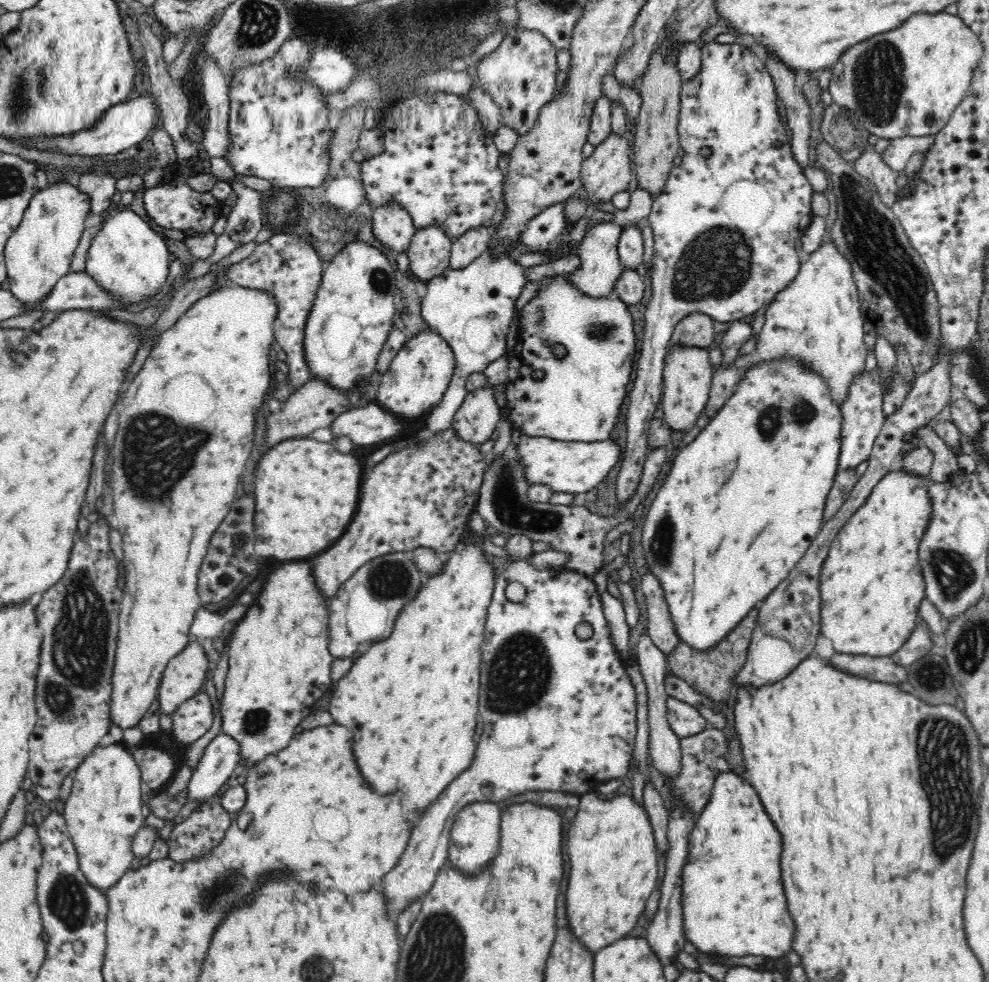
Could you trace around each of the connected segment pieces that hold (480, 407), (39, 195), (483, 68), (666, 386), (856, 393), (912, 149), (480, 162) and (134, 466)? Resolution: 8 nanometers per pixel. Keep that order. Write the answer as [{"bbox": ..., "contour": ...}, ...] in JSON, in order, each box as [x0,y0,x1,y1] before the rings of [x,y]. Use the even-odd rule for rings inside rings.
[{"bbox":[452,387,500,444],"contour":[[[492,387],[467,392],[453,418],[452,427],[459,438],[470,444],[484,444],[500,420],[500,407]]]},{"bbox":[4,181,91,309],"contour":[[[66,181],[48,186],[41,191],[35,190],[20,226],[8,238],[4,248],[8,290],[30,309],[42,303],[56,283],[71,272],[72,258],[91,205],[89,194],[80,192],[78,187]]]},{"bbox":[476,30,558,136],"contour":[[[520,30],[514,32],[499,44],[499,46],[486,58],[476,62],[476,72],[478,80],[476,84],[490,94],[494,102],[500,108],[500,124],[516,131],[518,136],[526,134],[539,114],[539,110],[544,108],[547,102],[550,102],[557,94],[556,74],[558,74],[557,48],[546,39],[540,32],[531,32],[530,30]]]},{"bbox":[661,346,714,436],"contour":[[[668,346],[664,358],[663,393],[661,396],[663,422],[674,430],[678,436],[680,432],[690,433],[700,412],[704,410],[711,389],[714,366],[708,359],[708,349],[697,346]]]},{"bbox":[837,372,886,472],"contour":[[[865,372],[848,387],[848,396],[841,406],[842,430],[841,447],[837,472],[856,468],[864,460],[869,460],[876,437],[880,434],[886,415],[883,411],[883,390],[876,378],[875,372]]]},{"bbox":[881,135,935,173],"contour":[[[935,135],[903,136],[889,141],[890,144],[881,154],[881,157],[892,170],[898,173],[905,170],[912,154],[916,154],[916,152],[925,153],[934,144]]]},{"bbox":[361,91,503,241],"contour":[[[444,91],[425,93],[419,92],[412,96],[412,98],[401,98],[396,103],[392,104],[392,108],[384,114],[384,127],[379,130],[380,136],[383,137],[383,151],[382,154],[372,157],[371,159],[364,160],[361,163],[361,181],[365,188],[367,202],[372,208],[384,206],[391,202],[401,204],[402,208],[408,211],[412,217],[414,226],[418,228],[426,228],[426,226],[439,226],[446,235],[456,241],[460,236],[463,236],[468,230],[472,228],[480,228],[480,226],[490,227],[492,218],[494,218],[498,202],[503,194],[503,171],[498,167],[498,160],[500,160],[500,151],[494,145],[493,135],[487,133],[482,127],[480,119],[478,119],[478,111],[470,105],[470,100],[467,96],[460,96],[456,94],[447,94]]]},{"bbox":[110,283,278,731],"contour":[[[230,283],[222,286],[221,289],[208,293],[200,298],[178,321],[162,332],[155,346],[151,348],[150,354],[138,374],[128,380],[122,392],[122,404],[120,404],[120,428],[114,440],[114,478],[112,478],[112,498],[114,498],[114,514],[112,522],[122,535],[123,559],[120,561],[124,565],[125,586],[123,589],[123,599],[119,612],[119,633],[115,652],[115,663],[112,675],[112,694],[110,705],[110,719],[112,723],[119,726],[123,731],[136,727],[138,722],[148,716],[148,708],[157,698],[157,690],[164,672],[174,656],[180,654],[190,643],[191,624],[195,612],[202,606],[197,586],[200,565],[207,555],[207,548],[210,544],[211,536],[214,531],[224,522],[226,512],[230,510],[230,504],[238,492],[238,482],[248,456],[254,446],[254,424],[256,424],[256,414],[258,408],[264,404],[264,398],[272,386],[272,376],[270,374],[270,344],[275,341],[273,324],[278,316],[278,305],[271,292],[263,289],[244,288]]]}]

